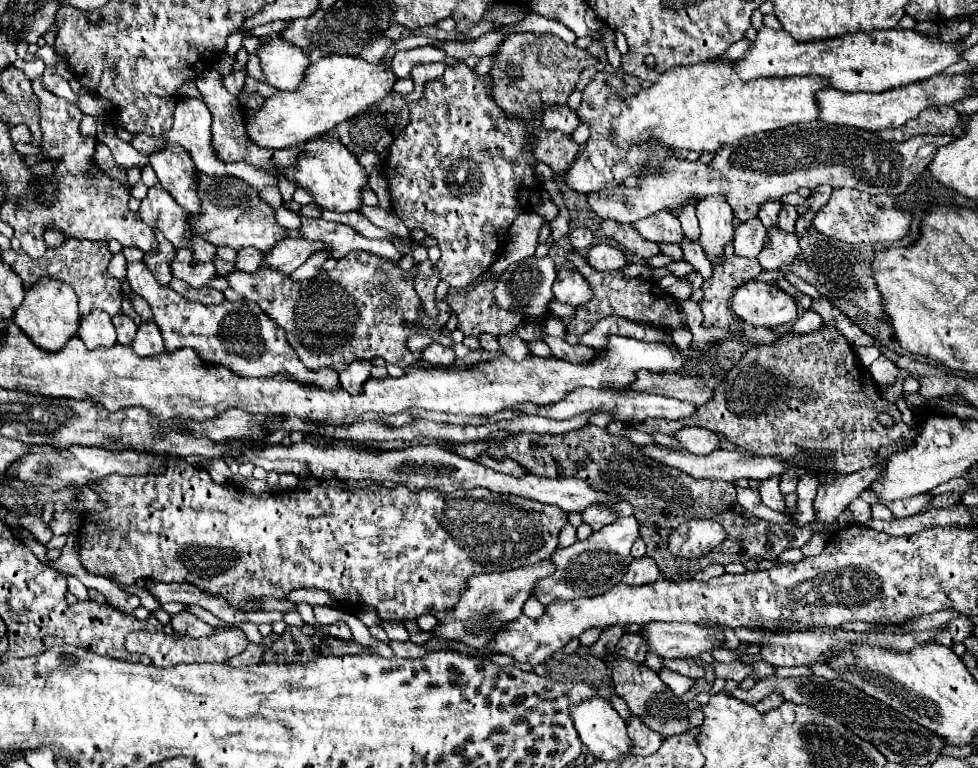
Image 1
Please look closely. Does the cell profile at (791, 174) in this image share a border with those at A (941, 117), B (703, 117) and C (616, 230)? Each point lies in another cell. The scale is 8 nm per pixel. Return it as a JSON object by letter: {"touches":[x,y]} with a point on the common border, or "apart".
{"A":{"touches":[913,136]},"B":{"touches":[765,132]},"C":{"touches":[617,221]}}

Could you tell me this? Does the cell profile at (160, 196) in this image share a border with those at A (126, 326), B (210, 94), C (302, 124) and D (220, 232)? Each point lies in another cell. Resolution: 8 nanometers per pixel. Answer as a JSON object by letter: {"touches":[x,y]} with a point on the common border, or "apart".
{"A":"apart","B":"apart","C":"apart","D":{"touches":[189,225]}}

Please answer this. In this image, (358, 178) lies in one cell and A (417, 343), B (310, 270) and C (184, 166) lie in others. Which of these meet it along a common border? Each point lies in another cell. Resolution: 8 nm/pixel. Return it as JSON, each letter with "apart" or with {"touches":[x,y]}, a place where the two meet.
{"A":"apart","B":"apart","C":"apart"}

